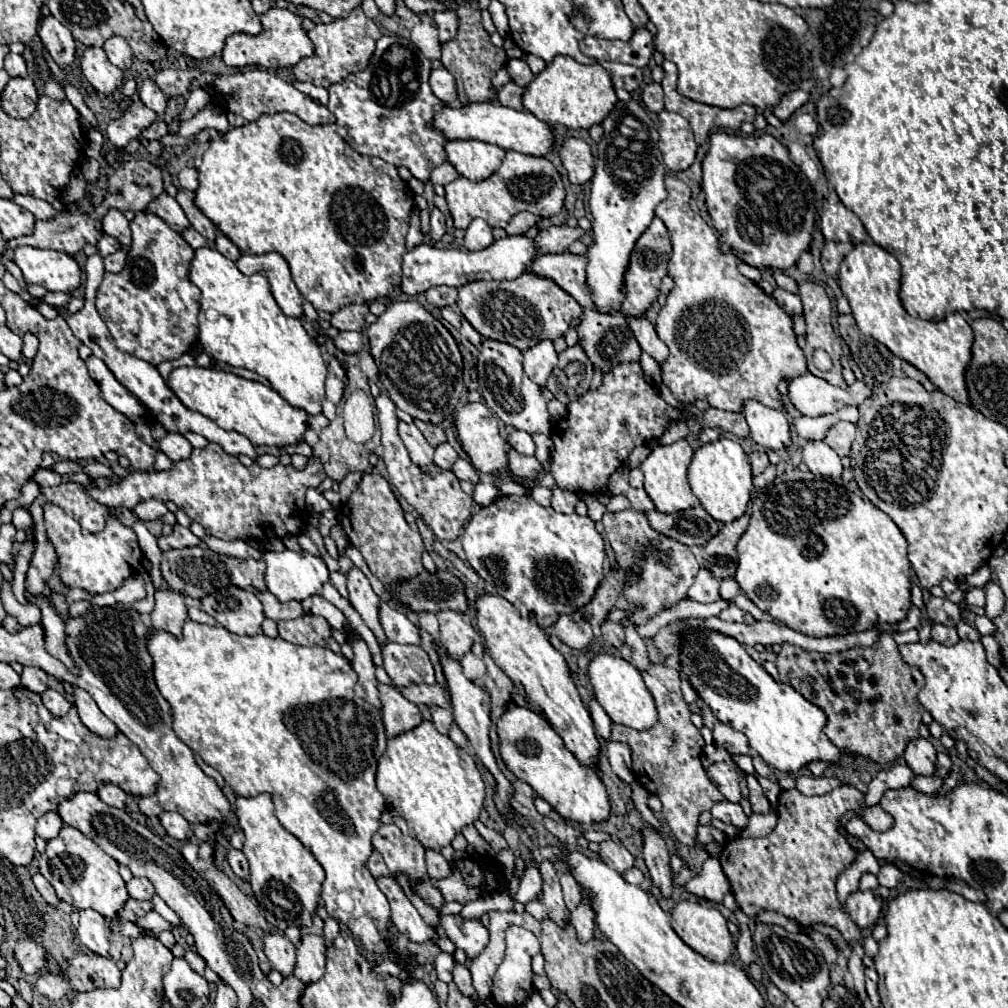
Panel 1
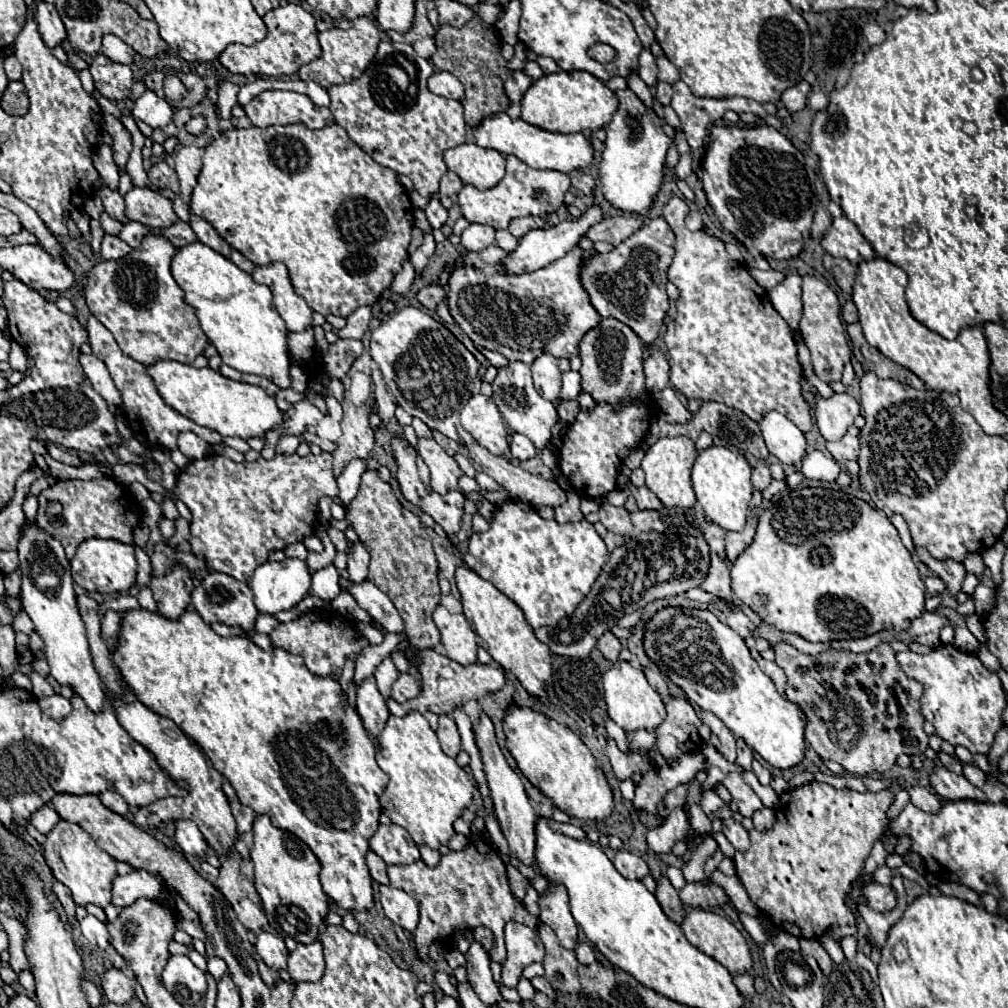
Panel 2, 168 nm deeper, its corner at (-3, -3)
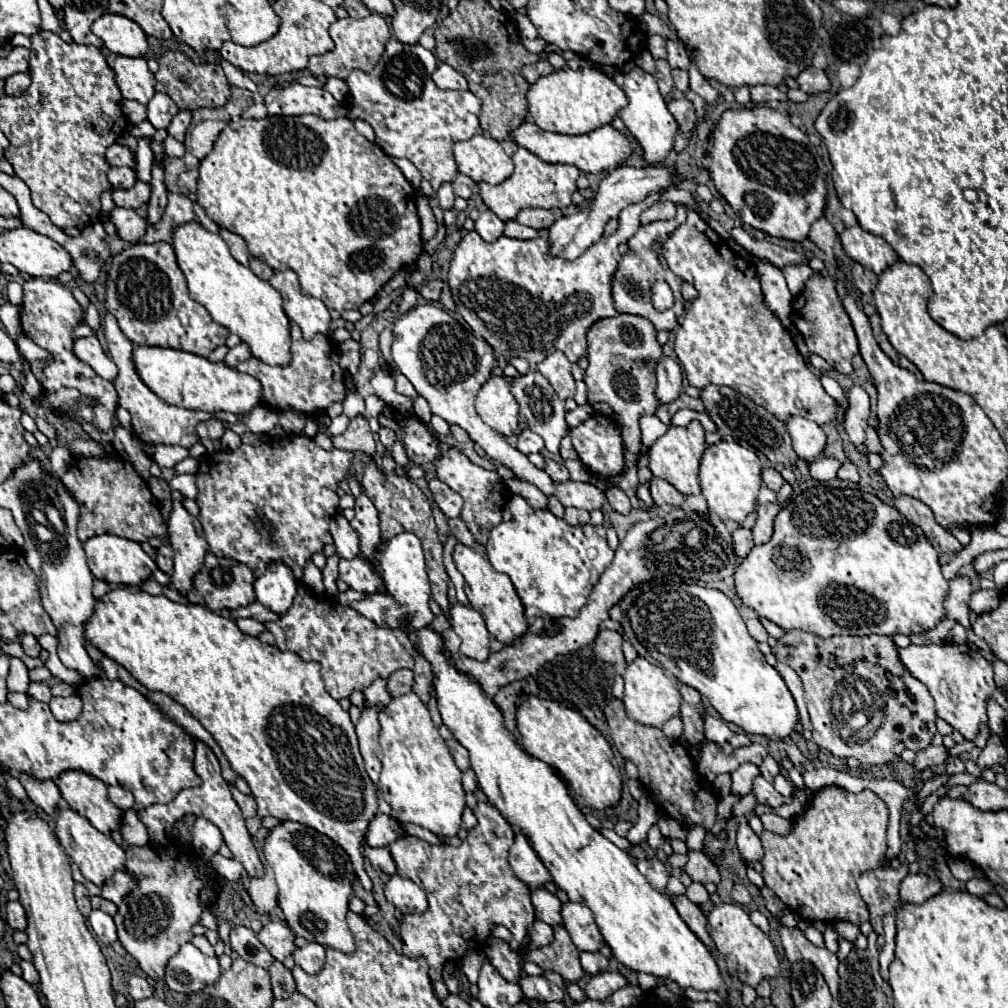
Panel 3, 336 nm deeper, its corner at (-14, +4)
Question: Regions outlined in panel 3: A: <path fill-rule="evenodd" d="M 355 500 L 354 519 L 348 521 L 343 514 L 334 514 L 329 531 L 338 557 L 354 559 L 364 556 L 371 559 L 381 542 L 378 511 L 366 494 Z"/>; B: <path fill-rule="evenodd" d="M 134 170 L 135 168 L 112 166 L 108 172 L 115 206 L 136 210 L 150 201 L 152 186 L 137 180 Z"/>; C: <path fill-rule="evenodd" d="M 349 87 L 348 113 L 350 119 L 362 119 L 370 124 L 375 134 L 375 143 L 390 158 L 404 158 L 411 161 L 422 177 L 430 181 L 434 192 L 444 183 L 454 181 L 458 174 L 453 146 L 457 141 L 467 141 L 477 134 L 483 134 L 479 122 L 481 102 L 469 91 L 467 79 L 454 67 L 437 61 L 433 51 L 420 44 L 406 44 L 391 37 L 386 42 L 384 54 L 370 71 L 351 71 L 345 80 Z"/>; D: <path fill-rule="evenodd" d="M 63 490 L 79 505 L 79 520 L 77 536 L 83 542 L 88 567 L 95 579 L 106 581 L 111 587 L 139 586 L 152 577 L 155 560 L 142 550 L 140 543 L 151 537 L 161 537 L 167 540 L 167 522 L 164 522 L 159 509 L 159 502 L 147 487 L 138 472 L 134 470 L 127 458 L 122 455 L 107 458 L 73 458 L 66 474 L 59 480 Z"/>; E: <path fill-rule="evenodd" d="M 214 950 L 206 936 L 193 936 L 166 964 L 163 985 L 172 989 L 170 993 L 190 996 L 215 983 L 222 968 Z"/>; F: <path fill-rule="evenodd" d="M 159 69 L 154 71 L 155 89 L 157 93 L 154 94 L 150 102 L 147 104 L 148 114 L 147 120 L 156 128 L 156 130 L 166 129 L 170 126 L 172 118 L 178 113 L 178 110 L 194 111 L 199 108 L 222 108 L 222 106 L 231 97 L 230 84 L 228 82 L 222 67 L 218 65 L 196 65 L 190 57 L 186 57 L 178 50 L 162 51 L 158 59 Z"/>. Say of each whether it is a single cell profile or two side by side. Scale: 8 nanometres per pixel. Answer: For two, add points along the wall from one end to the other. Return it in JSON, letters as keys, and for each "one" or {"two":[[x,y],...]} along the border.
{"A":{"two":[[349,521],[349,525],[358,538],[359,555]]},"B":{"two":[[137,180],[127,189],[111,189]]},"C":{"two":[[439,62],[431,73],[431,79],[438,86],[444,89],[468,90]]},"D":{"two":[[83,542],[91,536],[107,532],[136,540],[139,543]]},"E":{"two":[[191,941],[204,954],[215,956]]},"F":{"two":[[157,92],[165,92],[179,109]]}}

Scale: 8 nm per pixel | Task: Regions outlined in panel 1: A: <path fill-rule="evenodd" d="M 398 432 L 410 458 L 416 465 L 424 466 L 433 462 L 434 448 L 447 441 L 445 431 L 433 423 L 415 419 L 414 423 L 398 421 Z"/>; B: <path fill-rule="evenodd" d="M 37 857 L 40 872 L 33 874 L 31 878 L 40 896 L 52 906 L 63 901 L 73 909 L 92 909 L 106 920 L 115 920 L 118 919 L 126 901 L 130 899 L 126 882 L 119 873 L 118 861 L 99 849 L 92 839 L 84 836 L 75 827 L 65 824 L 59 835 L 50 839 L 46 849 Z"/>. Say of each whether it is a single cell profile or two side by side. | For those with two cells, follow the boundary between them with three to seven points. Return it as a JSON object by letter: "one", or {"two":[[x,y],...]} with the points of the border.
{"A":{"two":[[414,423],[425,440],[433,448]]},"B":{"two":[[40,872],[51,886],[59,900]]}}

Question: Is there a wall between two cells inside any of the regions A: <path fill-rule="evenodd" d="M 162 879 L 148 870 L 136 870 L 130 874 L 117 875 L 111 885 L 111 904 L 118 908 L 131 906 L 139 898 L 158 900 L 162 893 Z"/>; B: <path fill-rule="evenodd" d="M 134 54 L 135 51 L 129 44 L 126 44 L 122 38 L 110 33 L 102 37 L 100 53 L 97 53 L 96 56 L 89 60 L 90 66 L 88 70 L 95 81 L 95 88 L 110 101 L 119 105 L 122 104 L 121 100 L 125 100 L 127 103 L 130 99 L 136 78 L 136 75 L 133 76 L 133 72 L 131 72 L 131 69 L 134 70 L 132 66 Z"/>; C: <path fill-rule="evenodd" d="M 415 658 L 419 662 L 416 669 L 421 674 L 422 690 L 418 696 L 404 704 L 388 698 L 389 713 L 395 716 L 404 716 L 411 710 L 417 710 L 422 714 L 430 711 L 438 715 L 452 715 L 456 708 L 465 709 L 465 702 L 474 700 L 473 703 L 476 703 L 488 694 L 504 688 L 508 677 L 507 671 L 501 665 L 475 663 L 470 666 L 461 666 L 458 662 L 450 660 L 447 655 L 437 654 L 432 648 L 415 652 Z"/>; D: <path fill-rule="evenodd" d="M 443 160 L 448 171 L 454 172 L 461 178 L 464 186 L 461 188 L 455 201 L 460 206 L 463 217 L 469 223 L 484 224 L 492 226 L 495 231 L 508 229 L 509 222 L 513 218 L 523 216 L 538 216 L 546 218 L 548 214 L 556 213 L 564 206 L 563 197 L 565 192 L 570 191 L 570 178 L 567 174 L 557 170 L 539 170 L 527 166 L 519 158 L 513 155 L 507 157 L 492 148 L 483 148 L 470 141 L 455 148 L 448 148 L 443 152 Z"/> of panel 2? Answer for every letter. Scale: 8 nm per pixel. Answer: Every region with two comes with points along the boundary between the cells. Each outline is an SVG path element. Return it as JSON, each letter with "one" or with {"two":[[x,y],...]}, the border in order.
{"A":"one","B":{"two":[[100,53],[102,52],[114,61],[131,66]]},"C":"one","D":{"two":[[506,157],[504,176],[496,184],[486,189],[479,189],[470,184],[464,185]]}}

